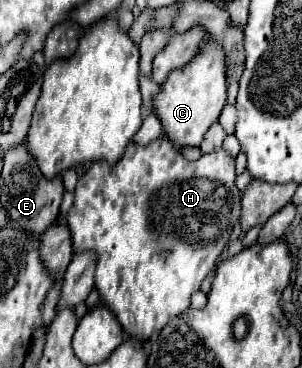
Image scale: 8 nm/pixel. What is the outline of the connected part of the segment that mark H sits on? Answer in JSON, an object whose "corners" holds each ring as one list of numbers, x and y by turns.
{"corners":[[159,137,153,143,139,147,135,143,129,143,125,149,125,155,121,157,121,161,115,167,109,167,107,163,95,161,93,165,87,167,87,171,79,177,77,189,75,189,75,201,67,213,67,227,71,231,71,243,73,243,73,253,81,253,81,251,93,251,97,257,97,271,95,271,95,287,103,299,103,303,109,307,109,311,113,311,119,319,119,323,123,325,125,333,135,339,135,341,147,341,153,333,159,333,173,317,185,313,191,305,191,295,193,291,197,291,203,283,203,279,213,271,217,257,221,255,221,251,225,249,231,229,239,223,239,215,241,215,241,191,235,187,235,163,233,159,223,151,217,149,213,153,203,155,199,161,187,161,179,151,175,151,169,143,169,139]]}

